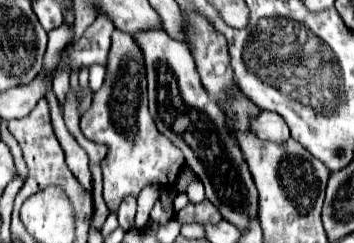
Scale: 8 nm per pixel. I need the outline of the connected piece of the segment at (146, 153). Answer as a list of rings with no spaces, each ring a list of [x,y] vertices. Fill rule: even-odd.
[[[112,33],[104,85],[92,95],[92,105],[82,115],[80,127],[90,141],[108,147],[108,153],[100,165],[104,173],[104,201],[110,211],[118,211],[124,197],[138,197],[138,193],[148,185],[170,187],[184,165],[182,151],[176,149],[168,137],[158,133],[148,113],[144,59],[128,33]]]

